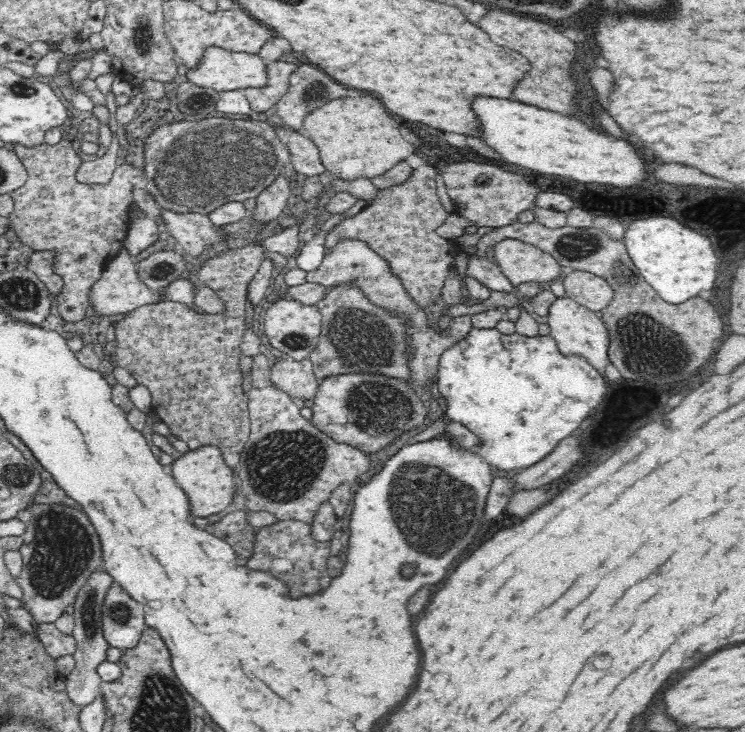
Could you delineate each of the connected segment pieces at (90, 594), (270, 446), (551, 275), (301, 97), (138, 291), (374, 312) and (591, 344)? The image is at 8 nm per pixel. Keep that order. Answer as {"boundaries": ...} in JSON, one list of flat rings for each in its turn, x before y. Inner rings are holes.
{"boundaries":[[[94,572,93,576,81,588,81,591,78,592,78,598,73,604,73,618,75,620,73,636,77,642,77,650,75,654,71,655,75,659,74,670,71,670,66,675,65,685,63,686,66,687,69,699,80,708,90,704,101,694,103,680,97,673,97,668,107,661,106,651,111,647,103,633,102,611,106,590,108,590,113,581,113,578,107,572]],[[262,353,253,356,251,374,252,390,247,395,247,409,251,422,249,440,239,463,234,468,235,474,243,481,239,488,245,498,246,509,254,512,270,512,276,515,279,521,296,520,310,525,314,522,322,504,328,504,332,491,340,484,354,482,356,478,366,474,372,462,368,454,362,450,334,442,311,421,302,418,301,403,272,385,270,364]],[[516,239,501,240,493,250,493,258,514,286,525,282,552,282,562,272,561,264,551,254]],[[309,62,296,67,292,76,290,77,290,84,288,92,276,103,276,110,278,116,284,120,286,127,296,132,304,133,303,124,305,118,318,107,323,107,330,100,336,98,344,98,344,96,362,96,366,92,354,90,354,88,344,88,342,84,338,84,332,76,328,76,326,72,322,72,316,65]],[[125,245,118,254,115,254,107,261,106,268,103,269,101,277,91,288,91,305,96,312,103,316,124,314,131,310,136,310,140,306,156,304,165,301,164,289,153,289,146,286,146,283,139,279,137,261,134,256,129,254]],[[338,285,316,304,323,315,322,332,316,348,310,352,315,376,319,380,343,373,382,373,412,380,409,360,409,318,374,304,359,286]],[[557,297,550,306,547,316,549,334,554,339,558,350,566,357,578,355,586,359,604,377,606,366,610,364,608,351,611,338,605,321,596,316,596,311,586,308,570,297]]]}

